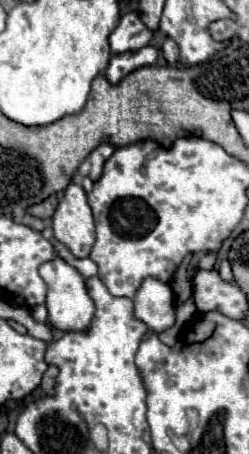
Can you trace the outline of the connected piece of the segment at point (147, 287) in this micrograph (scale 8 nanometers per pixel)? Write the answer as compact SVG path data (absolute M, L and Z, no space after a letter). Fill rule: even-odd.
M145 279L135 295L135 317L155 333L167 331L175 323L173 291L167 283Z

